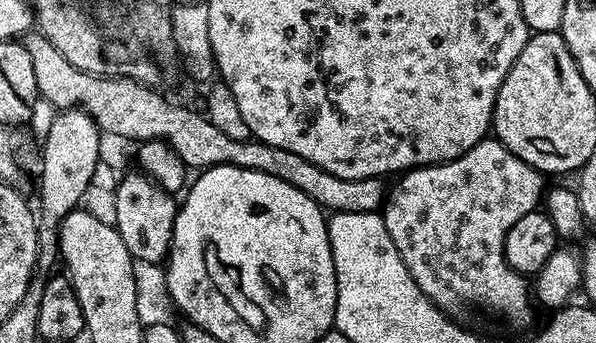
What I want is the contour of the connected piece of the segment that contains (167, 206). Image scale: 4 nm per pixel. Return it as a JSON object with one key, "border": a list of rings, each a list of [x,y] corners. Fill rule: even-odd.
{"border":[[[133,169],[128,176],[124,175],[119,180],[115,195],[117,217],[114,226],[122,241],[126,241],[126,249],[132,254],[132,258],[163,264],[172,246],[174,221],[178,210],[177,200],[175,203],[165,188],[139,169]]]}

